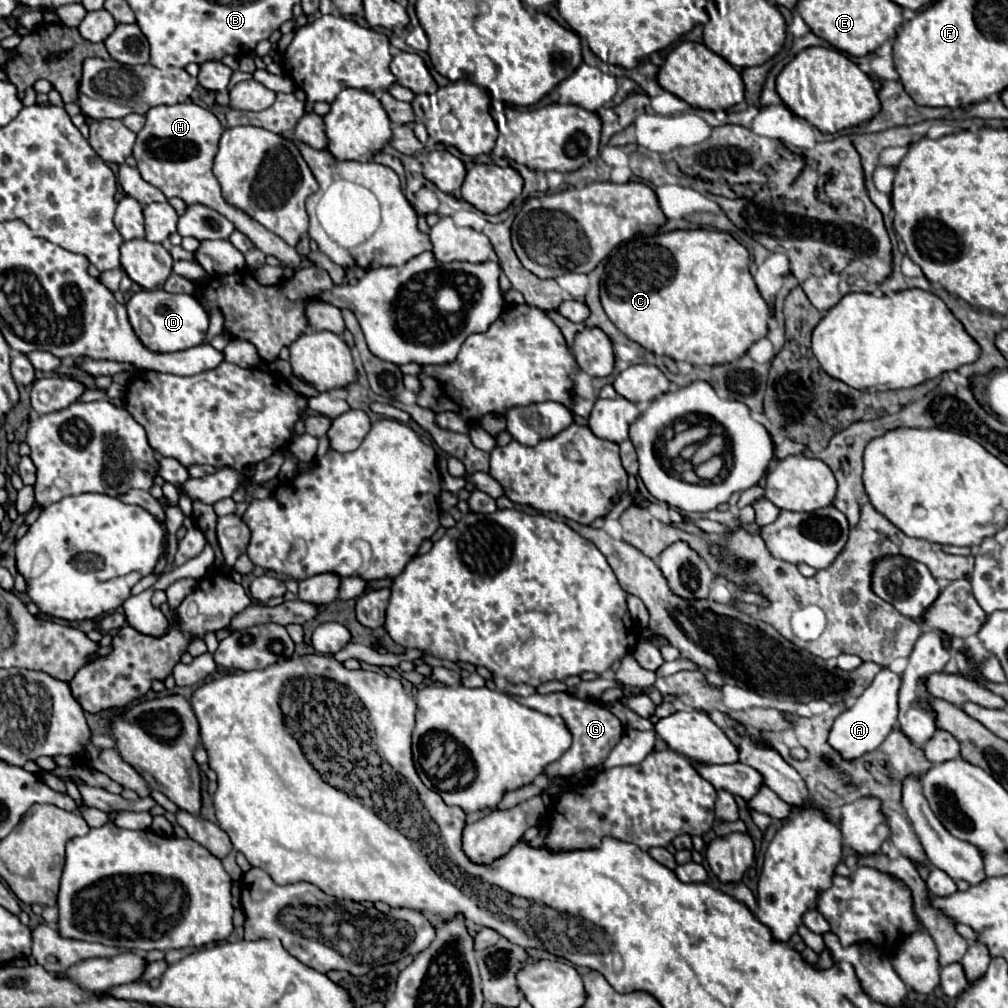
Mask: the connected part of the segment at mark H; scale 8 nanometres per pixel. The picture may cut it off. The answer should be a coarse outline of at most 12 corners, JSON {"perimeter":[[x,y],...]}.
{"perimeter":[[191,100],[147,112],[133,156],[167,198],[217,210],[283,266],[285,240],[221,196],[223,128]]}

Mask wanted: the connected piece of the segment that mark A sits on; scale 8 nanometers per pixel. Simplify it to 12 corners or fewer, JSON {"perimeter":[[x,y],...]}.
{"perimeter":[[883,668],[837,716],[843,760],[877,750],[897,724],[901,676]]}

